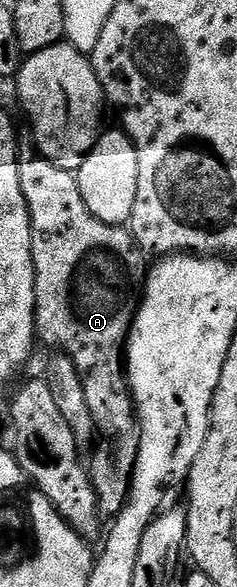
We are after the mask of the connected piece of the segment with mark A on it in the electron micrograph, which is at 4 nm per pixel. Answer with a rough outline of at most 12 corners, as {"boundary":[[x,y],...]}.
{"boundary":[[19,144],[35,333],[77,367],[100,512],[131,494],[125,348],[148,256]]}

